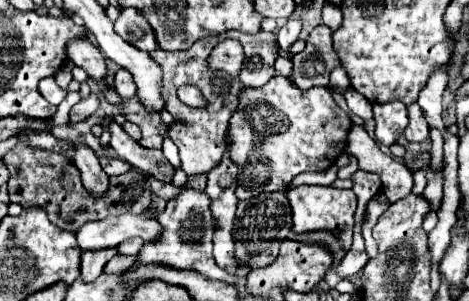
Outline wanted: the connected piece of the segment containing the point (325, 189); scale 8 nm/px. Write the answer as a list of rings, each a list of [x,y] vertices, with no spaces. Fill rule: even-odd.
[[[300,185],[294,189],[288,189],[288,199],[292,207],[294,217],[294,233],[304,231],[316,231],[316,229],[328,229],[332,231],[348,251],[352,245],[352,225],[354,225],[354,211],[356,211],[356,197],[352,189],[336,189],[330,185]]]

